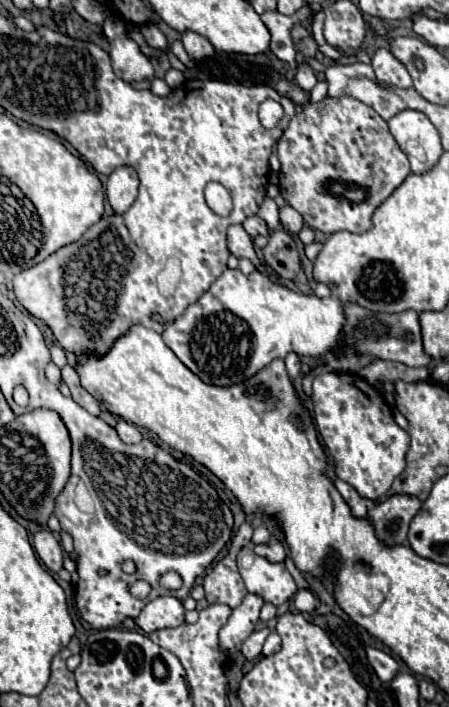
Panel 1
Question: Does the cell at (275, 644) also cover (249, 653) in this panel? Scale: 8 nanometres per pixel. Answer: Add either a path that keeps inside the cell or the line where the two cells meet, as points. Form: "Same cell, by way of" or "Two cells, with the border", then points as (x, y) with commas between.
Two cells, with the border (262, 655), (263, 645), (265, 644), (267, 637), (273, 631)

